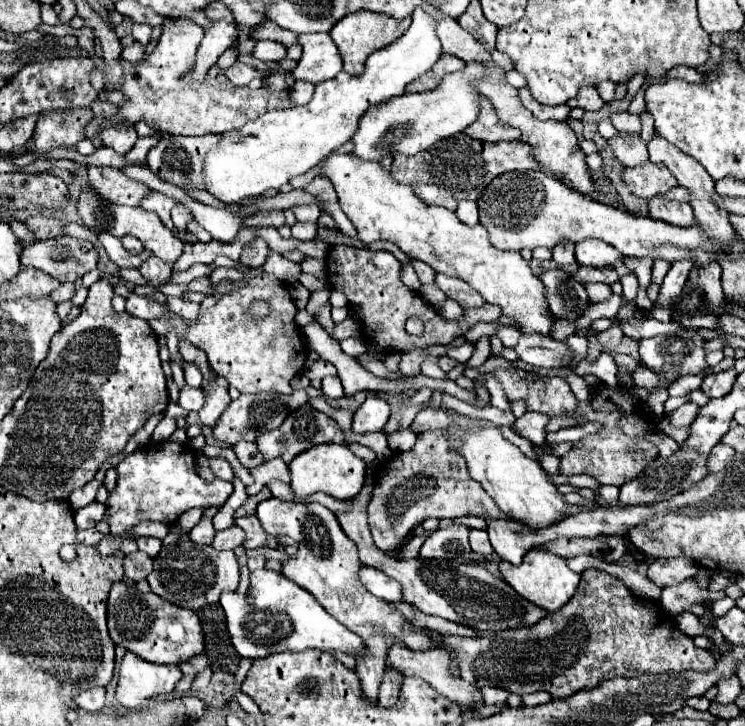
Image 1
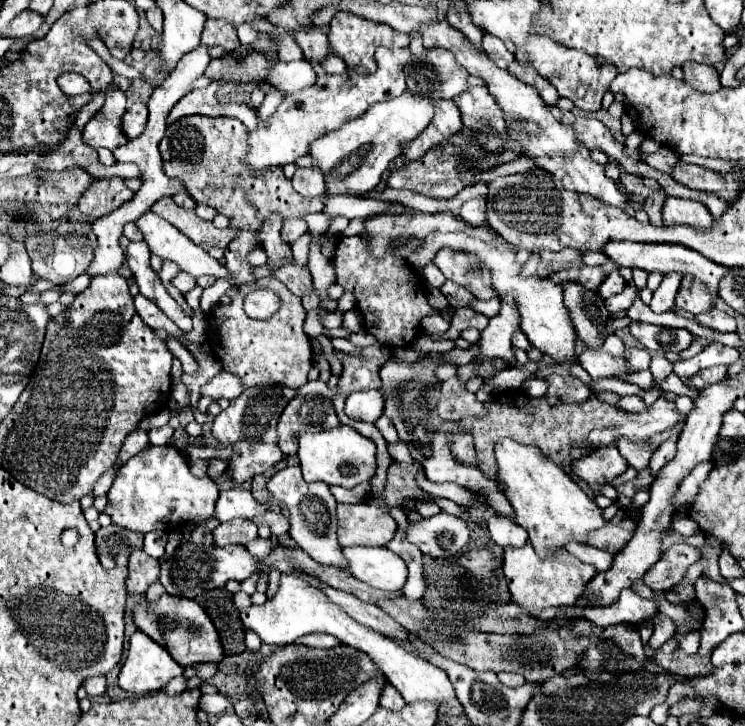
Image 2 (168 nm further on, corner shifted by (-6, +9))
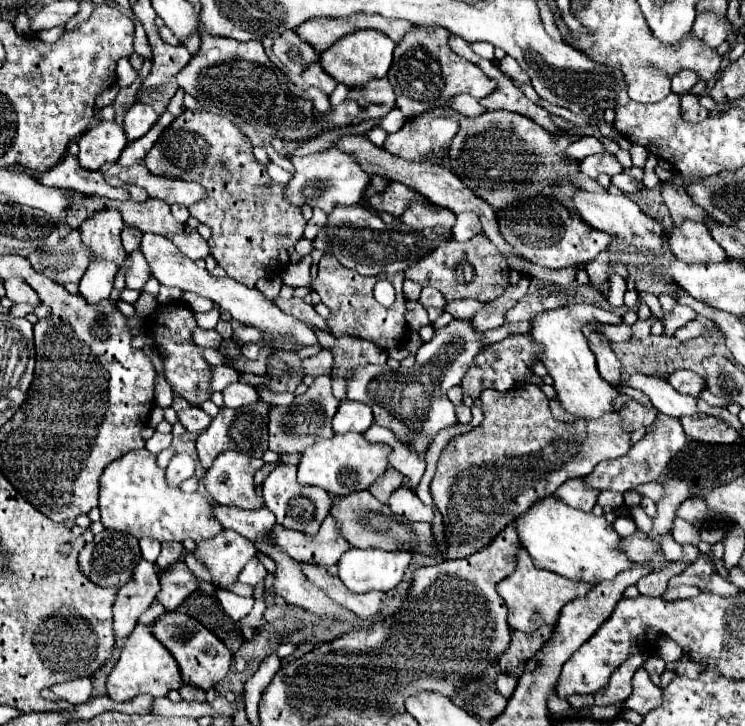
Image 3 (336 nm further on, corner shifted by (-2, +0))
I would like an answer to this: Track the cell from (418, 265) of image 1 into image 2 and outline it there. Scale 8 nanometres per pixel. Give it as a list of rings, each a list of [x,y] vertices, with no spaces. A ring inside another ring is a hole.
[[[430,262],[430,264],[426,264],[424,268],[422,268],[422,278],[428,282],[428,286],[432,286],[432,288],[440,288],[444,282],[446,282],[446,278],[444,278],[444,274],[438,270],[438,266],[434,264],[434,262]]]

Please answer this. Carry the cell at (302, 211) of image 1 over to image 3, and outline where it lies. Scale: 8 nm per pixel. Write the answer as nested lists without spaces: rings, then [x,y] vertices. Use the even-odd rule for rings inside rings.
[[[184,109],[158,137],[144,165],[152,175],[196,181],[206,189],[206,197],[190,207],[190,215],[212,229],[208,245],[228,277],[254,287],[260,277],[286,269],[288,249],[302,237],[306,219],[298,207],[282,201],[284,185],[264,185],[270,181],[266,167],[254,159],[250,139],[230,119]]]

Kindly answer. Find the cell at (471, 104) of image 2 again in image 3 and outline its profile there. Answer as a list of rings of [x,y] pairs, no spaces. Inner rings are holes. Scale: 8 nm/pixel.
[[[454,95],[450,101],[448,101],[448,105],[452,107],[452,109],[456,109],[458,113],[462,113],[462,115],[466,115],[466,117],[476,117],[476,115],[482,115],[486,109],[472,97],[472,95]]]

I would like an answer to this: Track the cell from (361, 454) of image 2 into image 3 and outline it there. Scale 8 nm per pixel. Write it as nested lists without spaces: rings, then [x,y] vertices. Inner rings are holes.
[[[344,433],[334,435],[332,439],[318,439],[302,455],[298,465],[298,483],[322,487],[330,495],[350,495],[364,491],[388,469],[390,451],[392,449],[388,445],[370,443],[360,433]]]

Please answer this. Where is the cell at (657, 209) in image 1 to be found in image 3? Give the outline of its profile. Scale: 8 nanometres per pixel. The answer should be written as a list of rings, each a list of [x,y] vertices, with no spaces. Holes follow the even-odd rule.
[[[686,221],[678,227],[674,227],[674,231],[668,235],[668,245],[670,245],[670,251],[684,263],[720,263],[720,261],[728,259],[726,251],[712,239],[708,227],[702,223],[696,223],[696,221]]]

